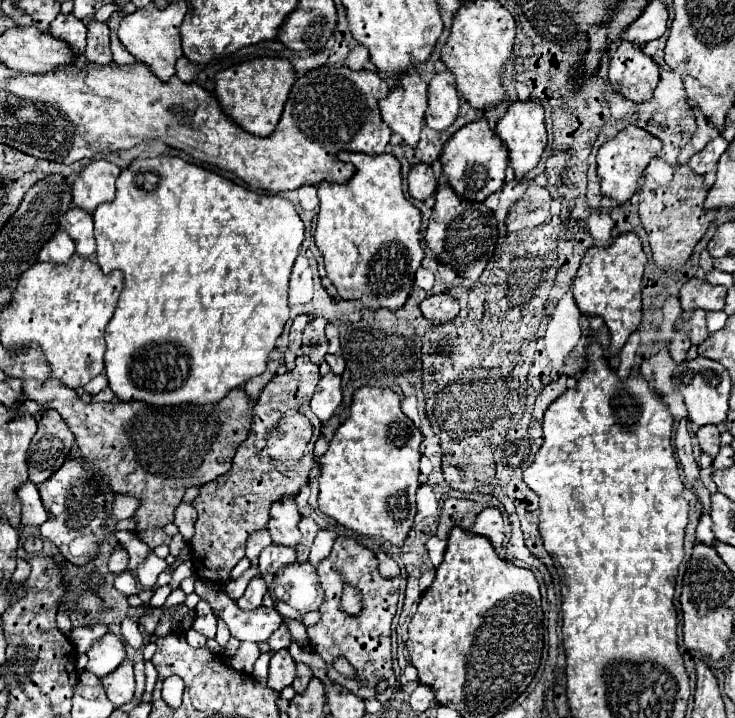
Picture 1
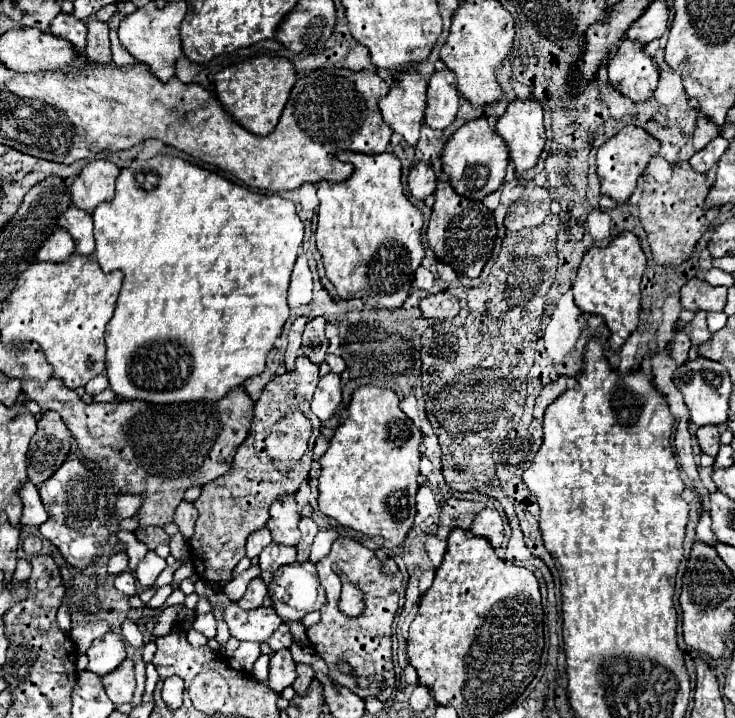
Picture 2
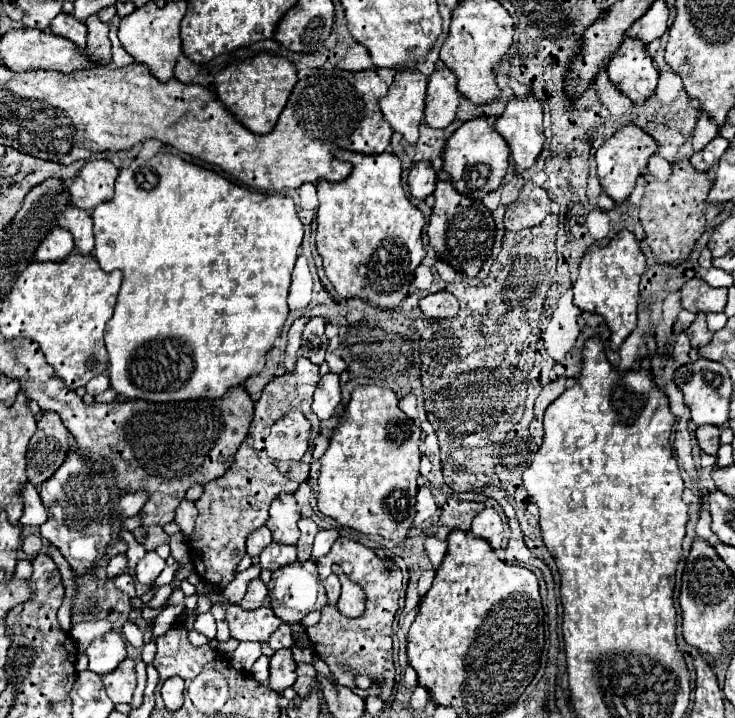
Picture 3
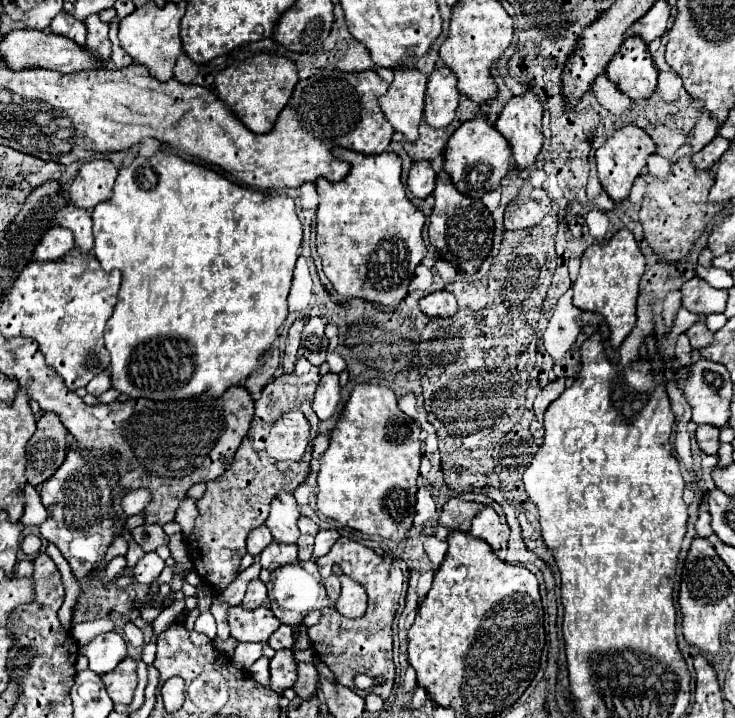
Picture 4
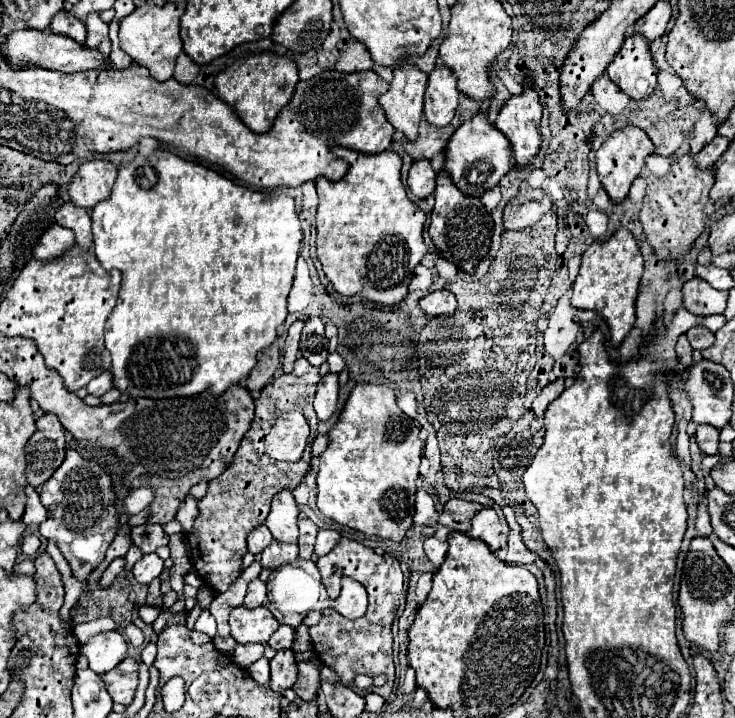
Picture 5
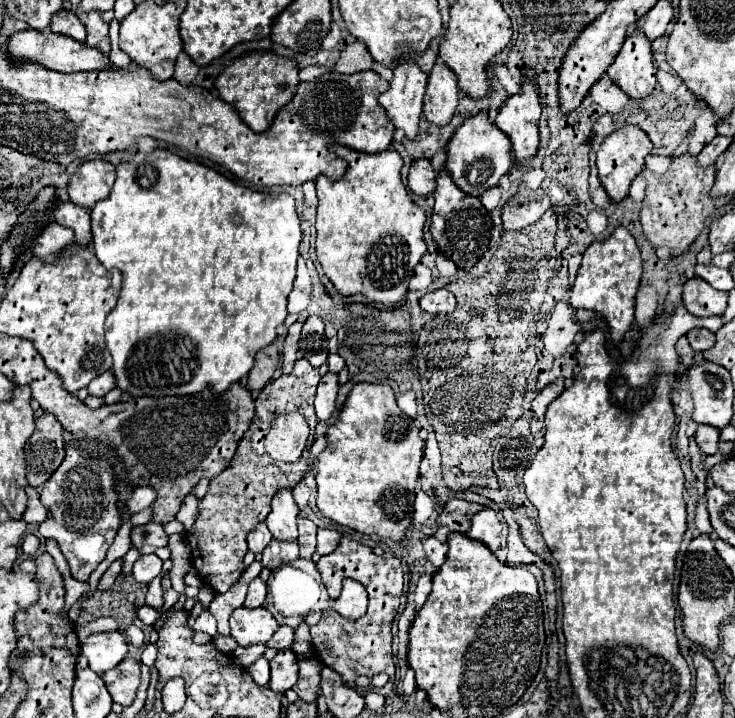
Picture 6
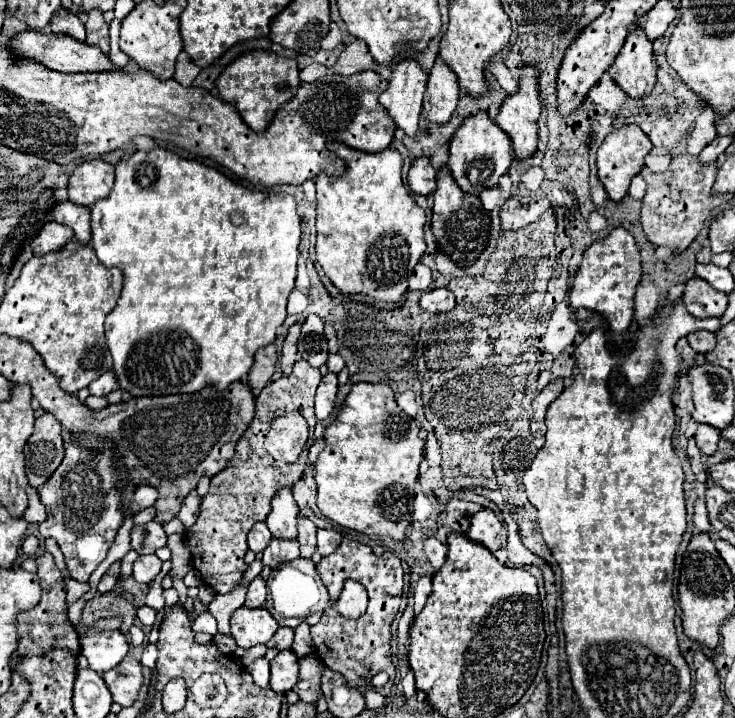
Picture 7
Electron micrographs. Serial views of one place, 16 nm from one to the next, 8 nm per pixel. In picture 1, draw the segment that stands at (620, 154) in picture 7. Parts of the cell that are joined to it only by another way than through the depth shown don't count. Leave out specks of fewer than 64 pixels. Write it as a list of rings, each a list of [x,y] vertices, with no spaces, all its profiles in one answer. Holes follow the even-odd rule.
[[[626,126],[606,144],[602,144],[596,156],[602,196],[608,196],[618,204],[628,202],[638,188],[638,178],[644,174],[648,162],[660,154],[660,150],[662,150],[662,142],[638,126]]]

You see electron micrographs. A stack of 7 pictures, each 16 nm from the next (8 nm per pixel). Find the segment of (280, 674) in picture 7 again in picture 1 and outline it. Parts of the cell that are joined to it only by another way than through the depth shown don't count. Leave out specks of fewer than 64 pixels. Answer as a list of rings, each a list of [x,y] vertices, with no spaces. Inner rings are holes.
[[[278,650],[270,658],[270,672],[268,672],[268,688],[282,692],[290,686],[296,678],[296,662],[292,660],[288,650]]]

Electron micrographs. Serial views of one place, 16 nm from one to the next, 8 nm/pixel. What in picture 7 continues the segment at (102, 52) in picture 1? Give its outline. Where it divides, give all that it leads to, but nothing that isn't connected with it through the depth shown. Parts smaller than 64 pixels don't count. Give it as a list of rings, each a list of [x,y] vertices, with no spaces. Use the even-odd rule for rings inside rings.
[[[90,10],[88,18],[86,18],[86,44],[92,46],[100,46],[104,54],[108,54],[110,50],[110,42],[108,42],[108,22],[102,16],[102,10]]]

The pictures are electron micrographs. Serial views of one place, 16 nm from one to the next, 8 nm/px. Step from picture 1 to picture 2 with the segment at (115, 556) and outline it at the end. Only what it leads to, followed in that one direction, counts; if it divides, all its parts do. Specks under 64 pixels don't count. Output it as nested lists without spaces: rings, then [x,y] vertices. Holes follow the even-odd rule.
[[[118,552],[114,554],[110,560],[108,560],[108,574],[110,576],[116,576],[116,574],[122,574],[128,570],[128,556],[126,552]]]

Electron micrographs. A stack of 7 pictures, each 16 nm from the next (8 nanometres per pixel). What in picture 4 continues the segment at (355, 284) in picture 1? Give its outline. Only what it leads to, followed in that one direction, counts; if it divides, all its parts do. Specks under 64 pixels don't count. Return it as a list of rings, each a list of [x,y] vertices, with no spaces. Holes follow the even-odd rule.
[[[336,152],[336,156],[340,156],[340,160],[346,160],[352,166],[346,180],[340,182],[330,182],[324,178],[316,180],[316,190],[320,198],[316,218],[316,230],[318,230],[316,248],[322,260],[324,274],[340,296],[350,298],[356,296],[356,290],[360,290],[360,296],[364,300],[376,306],[396,308],[408,294],[408,284],[414,276],[414,268],[426,256],[426,244],[422,240],[422,228],[426,216],[406,196],[406,190],[400,180],[402,160],[398,154],[382,152],[364,156],[362,152]]]

